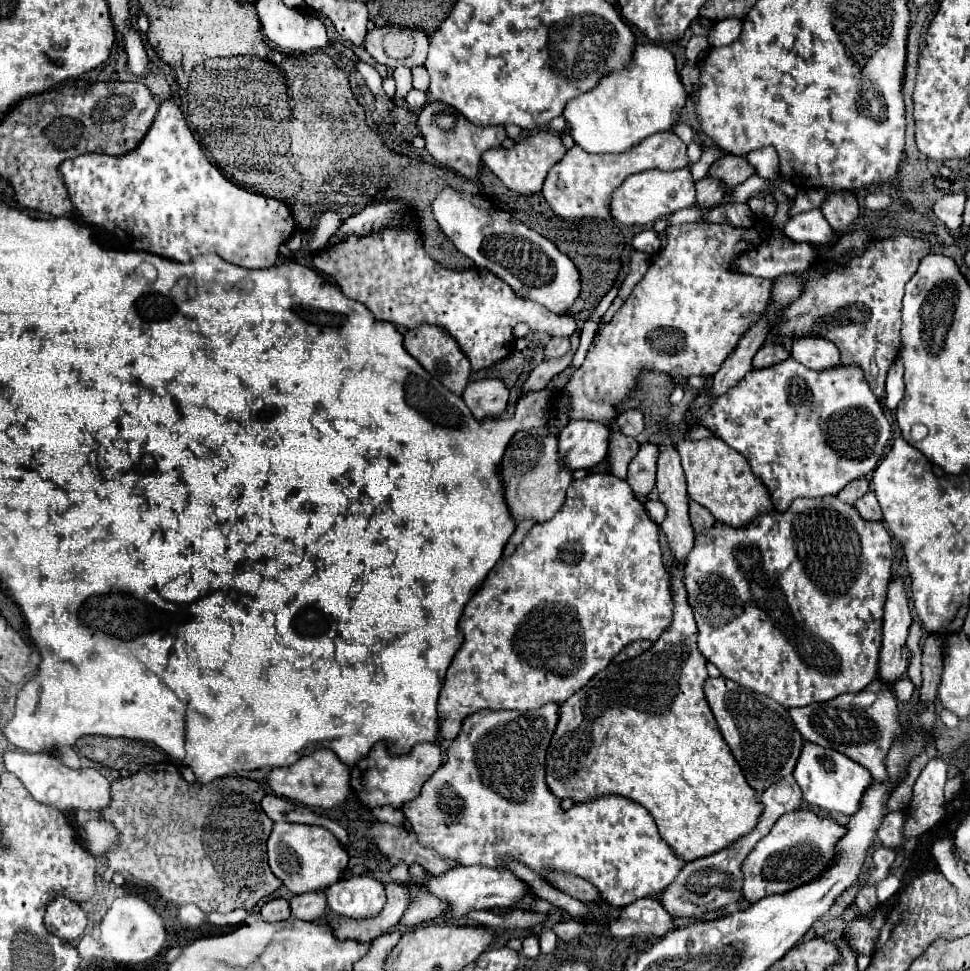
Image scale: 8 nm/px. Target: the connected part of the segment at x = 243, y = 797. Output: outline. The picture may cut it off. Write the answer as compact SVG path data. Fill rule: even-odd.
M161 762L161 764L151 764L151 766L143 766L139 772L131 774L129 778L119 778L119 780L113 780L111 782L111 802L109 806L105 806L99 814L103 816L103 820L111 822L119 834L119 842L115 848L109 850L111 856L107 856L109 860L109 872L129 872L133 874L135 878L151 884L165 900L173 902L173 904L197 904L203 912L211 914L211 912L231 912L231 910L237 910L237 908L243 908L243 910L251 910L261 898L273 894L281 882L279 878L273 876L273 872L269 870L269 864L267 864L267 838L271 834L271 828L273 828L273 820L267 818L267 814L259 808L259 800L265 796L263 788L255 782L255 780L249 780L249 778L241 778L241 776L225 776L225 778L217 778L213 780L211 784L187 784L179 772L179 768L171 762Z

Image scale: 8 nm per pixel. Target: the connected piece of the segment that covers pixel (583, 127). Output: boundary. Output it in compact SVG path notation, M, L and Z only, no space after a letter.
M637 42L631 52L631 64L615 70L591 92L575 96L567 102L563 116L569 134L587 152L625 152L647 136L675 126L679 112L685 106L685 88L675 68L675 58L659 44Z

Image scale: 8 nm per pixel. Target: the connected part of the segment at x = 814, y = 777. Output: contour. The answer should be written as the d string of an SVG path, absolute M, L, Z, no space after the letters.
M805 742L797 766L793 770L793 776L801 786L805 802L845 816L853 816L859 810L865 790L873 784L873 778L867 772L867 768L863 768L861 764L853 762L851 758L847 758L837 750L815 746L813 742Z

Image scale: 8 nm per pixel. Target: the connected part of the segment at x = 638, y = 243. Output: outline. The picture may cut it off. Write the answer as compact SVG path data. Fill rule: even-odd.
M643 230L633 238L633 246L635 246L635 250L657 254L661 248L661 240L659 240L659 234L655 230Z

